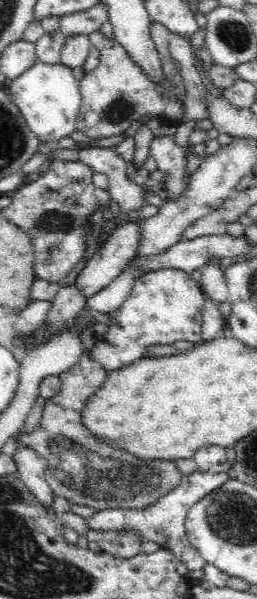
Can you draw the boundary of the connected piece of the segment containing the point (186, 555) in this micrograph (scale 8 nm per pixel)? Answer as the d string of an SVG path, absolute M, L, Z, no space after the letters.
M196 469L190 474L184 474L181 482L168 495L161 497L156 503L149 505L145 510L122 510L118 508L106 508L94 512L86 517L88 530L124 531L135 529L141 533L143 541L156 541L159 547L170 550L175 557L182 561L189 571L199 571L204 568L204 558L190 543L185 532L185 519L190 508L203 497L212 493L216 488L224 485L230 479L228 471L218 473L201 471Z

